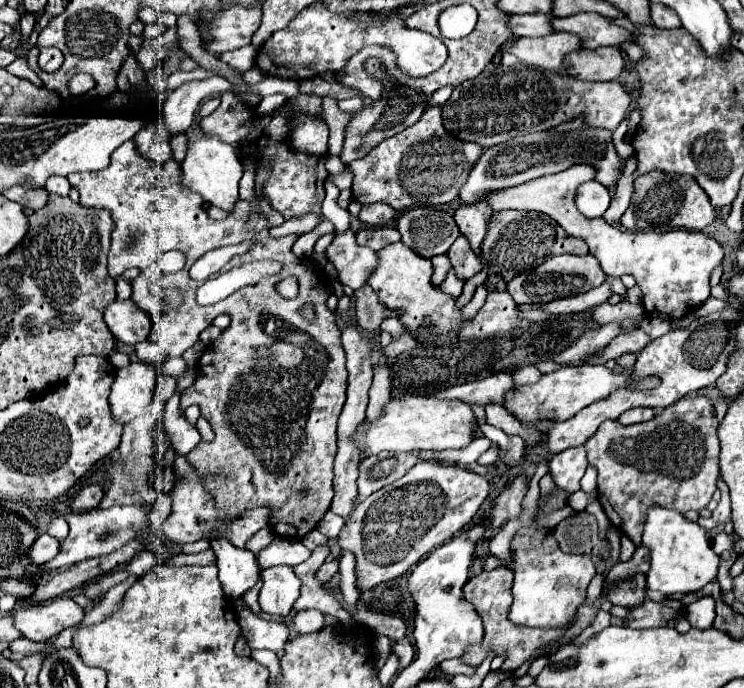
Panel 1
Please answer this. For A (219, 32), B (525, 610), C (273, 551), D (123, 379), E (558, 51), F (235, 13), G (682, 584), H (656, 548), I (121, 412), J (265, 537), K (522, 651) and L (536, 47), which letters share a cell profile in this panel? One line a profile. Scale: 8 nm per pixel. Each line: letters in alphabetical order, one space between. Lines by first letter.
A F
B
C
D I
E L
G H
J
K

